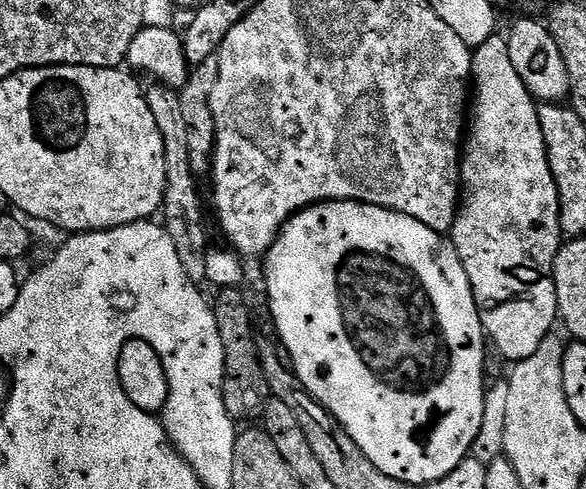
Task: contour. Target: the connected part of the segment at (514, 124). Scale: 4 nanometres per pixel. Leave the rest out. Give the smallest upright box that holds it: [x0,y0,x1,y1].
[450,35,562,363]

